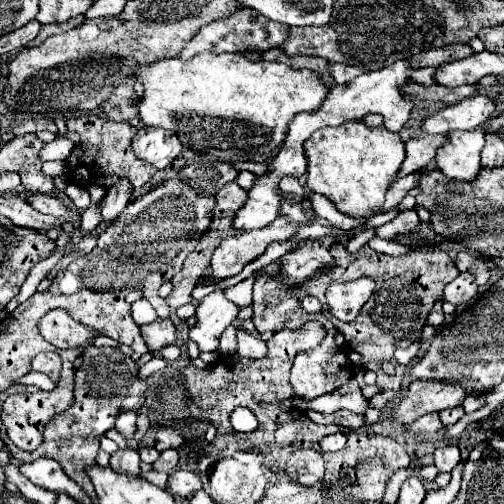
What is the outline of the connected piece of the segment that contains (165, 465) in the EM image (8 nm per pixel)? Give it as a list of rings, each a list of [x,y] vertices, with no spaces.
[[[163,450],[159,454],[159,458],[151,464],[151,468],[157,472],[171,472],[177,466],[177,462],[179,462],[177,450]]]

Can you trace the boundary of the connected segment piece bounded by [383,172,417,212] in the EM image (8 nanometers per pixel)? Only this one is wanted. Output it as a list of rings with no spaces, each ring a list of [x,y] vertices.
[[[417,172],[415,174],[409,174],[409,176],[405,176],[405,178],[401,178],[401,180],[397,180],[397,182],[393,182],[391,184],[391,188],[387,190],[387,200],[385,200],[385,206],[383,206],[383,212],[389,212],[389,210],[393,210],[407,194],[409,194],[409,190],[411,188],[415,188],[415,178],[417,176]]]

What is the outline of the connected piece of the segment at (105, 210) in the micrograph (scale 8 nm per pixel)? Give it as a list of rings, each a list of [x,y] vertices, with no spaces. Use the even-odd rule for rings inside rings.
[[[119,180],[119,184],[115,184],[107,190],[107,196],[105,196],[103,206],[101,206],[101,214],[103,214],[105,222],[115,220],[115,216],[119,212],[123,212],[123,208],[131,200],[131,192],[133,192],[133,188],[131,188],[129,180]]]

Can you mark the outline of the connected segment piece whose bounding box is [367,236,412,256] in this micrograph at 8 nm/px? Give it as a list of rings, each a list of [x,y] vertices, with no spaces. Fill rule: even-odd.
[[[377,236],[371,238],[367,244],[377,252],[386,253],[393,256],[404,255],[412,250],[410,247],[402,245],[398,242],[392,240],[388,241]]]

